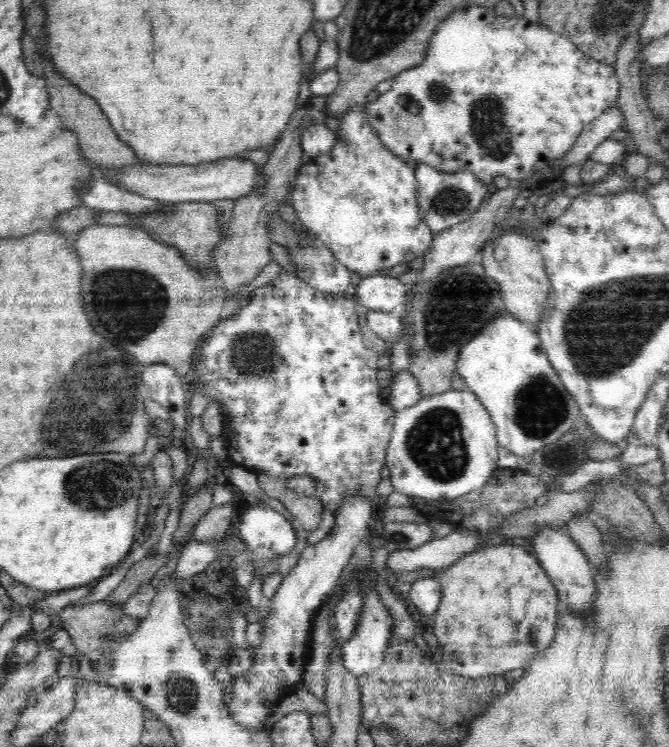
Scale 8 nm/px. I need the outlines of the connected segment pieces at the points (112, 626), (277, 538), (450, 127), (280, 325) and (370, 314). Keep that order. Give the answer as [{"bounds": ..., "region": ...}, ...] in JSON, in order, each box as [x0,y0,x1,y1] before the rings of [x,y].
[{"bounds":[56,600,141,672],"region":[[[104,600],[86,605],[70,604],[58,613],[56,622],[70,635],[78,654],[81,653],[91,660],[91,668],[95,672],[108,672],[113,652],[116,652],[120,642],[135,630],[141,619],[127,615],[122,607]]]},{"bounds":[238,505,296,608],"region":[[[247,505],[247,509],[240,517],[238,522],[238,532],[242,536],[246,547],[252,553],[252,563],[254,563],[254,582],[250,584],[247,590],[247,605],[248,608],[262,607],[262,578],[261,568],[272,559],[289,553],[296,544],[296,533],[284,515],[272,510],[271,508],[262,505]]]},{"bounds":[364,2,620,188],"region":[[[466,2],[460,12],[454,12],[440,28],[436,34],[431,36],[432,40],[428,42],[428,52],[422,64],[412,66],[400,74],[396,74],[391,79],[391,89],[380,94],[378,99],[365,104],[364,111],[367,112],[372,129],[378,133],[382,144],[388,150],[396,153],[404,161],[412,161],[414,164],[428,164],[441,171],[453,173],[456,171],[468,171],[476,175],[485,185],[492,188],[493,178],[495,176],[506,176],[509,180],[526,180],[526,178],[536,178],[535,185],[540,182],[552,182],[556,180],[561,170],[552,171],[554,160],[562,160],[576,144],[578,136],[584,127],[591,124],[595,119],[600,117],[602,111],[609,106],[616,105],[619,97],[620,83],[616,76],[615,69],[607,64],[602,64],[589,56],[586,56],[570,38],[554,32],[551,28],[544,26],[542,23],[534,24],[526,17],[515,15],[513,17],[503,17],[495,13],[493,6],[471,4]]]},{"bounds":[188,271,395,513],"region":[[[282,271],[278,278],[254,290],[235,315],[229,317],[228,320],[218,322],[208,333],[204,334],[205,342],[198,350],[192,375],[188,380],[189,388],[203,388],[208,395],[208,401],[219,402],[223,421],[226,421],[225,431],[221,438],[226,442],[228,458],[232,463],[252,472],[268,473],[276,478],[290,478],[298,475],[314,477],[318,483],[314,498],[334,513],[346,497],[360,495],[360,497],[372,500],[377,495],[376,486],[381,479],[380,471],[386,467],[386,447],[390,440],[395,415],[395,409],[385,404],[384,389],[378,384],[379,355],[368,351],[364,344],[355,304],[355,298],[352,296],[325,295],[298,279],[294,274]]]},{"bounds":[365,308,404,347],"region":[[[396,308],[390,312],[369,309],[365,315],[366,324],[373,333],[386,342],[389,347],[398,342],[404,332],[401,318],[402,310]]]}]

